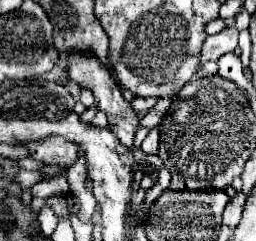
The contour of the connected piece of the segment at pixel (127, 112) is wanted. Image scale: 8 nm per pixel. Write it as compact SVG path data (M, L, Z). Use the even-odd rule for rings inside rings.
M69 52L67 54L67 76L69 80L73 80L75 84L79 84L81 88L89 88L95 96L95 106L99 112L105 112L107 114L107 122L109 122L109 128L113 130L113 134L117 134L117 138L121 140L121 144L125 146L133 146L133 136L137 132L137 114L135 110L131 108L131 104L123 98L123 92L111 72L111 68L107 64L103 64L97 56L93 56L91 52Z

